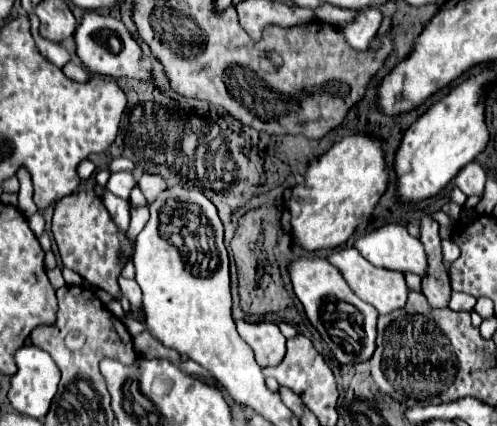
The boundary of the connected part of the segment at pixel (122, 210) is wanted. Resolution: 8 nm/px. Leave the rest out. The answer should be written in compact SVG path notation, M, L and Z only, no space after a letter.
M106 188L102 190L100 198L102 198L106 210L110 212L112 220L118 224L118 228L120 228L122 232L128 230L128 224L130 224L130 206L128 206L128 202L122 200L122 198L116 198L116 196L114 196L110 190L106 190Z

